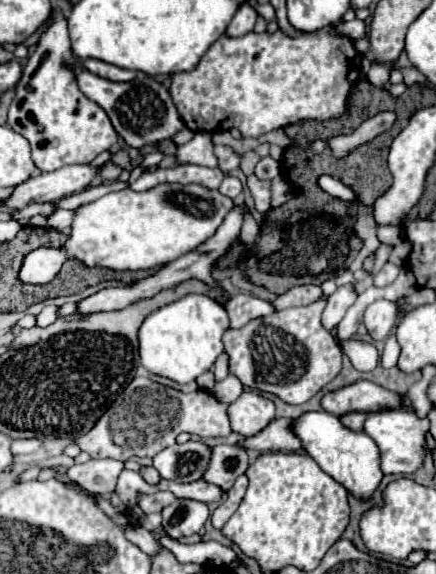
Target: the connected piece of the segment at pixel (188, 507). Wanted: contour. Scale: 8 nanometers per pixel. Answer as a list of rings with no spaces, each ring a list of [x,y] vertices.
[[[176,500],[162,510],[162,528],[170,538],[178,540],[200,532],[208,516],[210,512],[206,504],[196,500]]]

